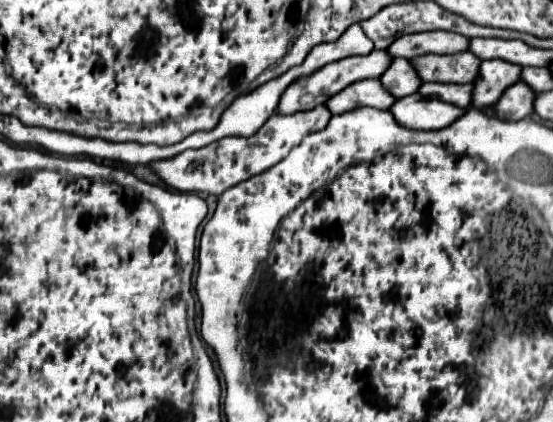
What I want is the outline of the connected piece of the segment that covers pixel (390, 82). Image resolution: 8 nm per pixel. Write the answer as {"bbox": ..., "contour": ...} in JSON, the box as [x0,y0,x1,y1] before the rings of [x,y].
{"bbox":[378,59,422,99],"contour":[[[394,59],[386,73],[382,73],[382,77],[378,79],[386,87],[386,91],[390,91],[396,99],[416,93],[418,87],[422,85],[408,59]]]}

